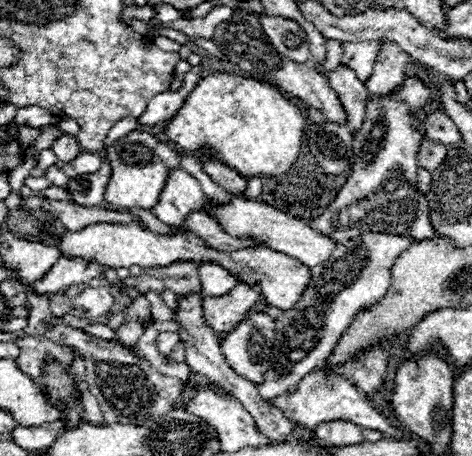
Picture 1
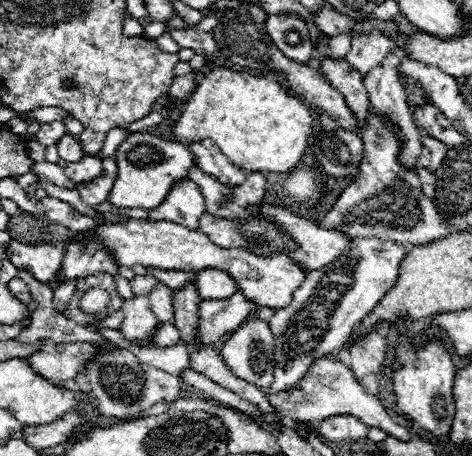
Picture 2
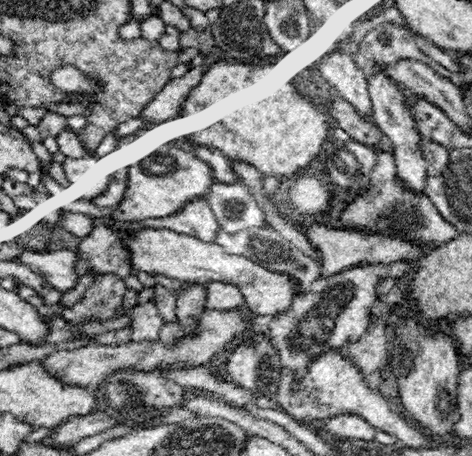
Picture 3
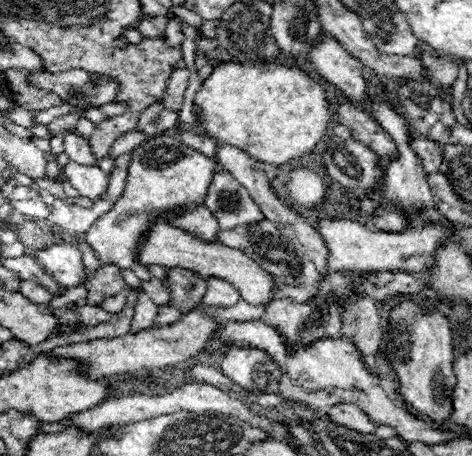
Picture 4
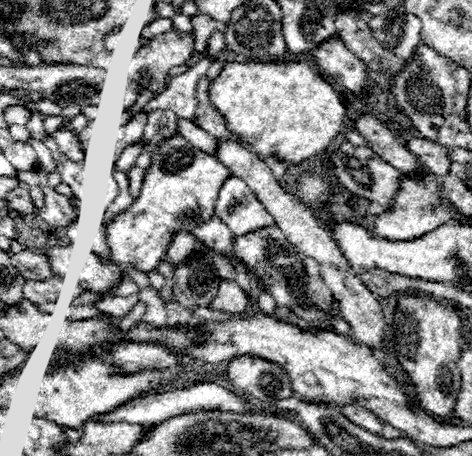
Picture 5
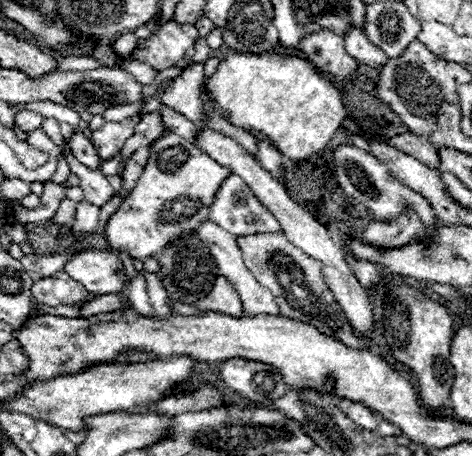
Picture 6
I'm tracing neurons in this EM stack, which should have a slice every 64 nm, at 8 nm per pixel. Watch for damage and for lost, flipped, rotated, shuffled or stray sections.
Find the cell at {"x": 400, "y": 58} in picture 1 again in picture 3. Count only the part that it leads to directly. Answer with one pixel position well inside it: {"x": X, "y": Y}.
{"x": 391, "y": 113}

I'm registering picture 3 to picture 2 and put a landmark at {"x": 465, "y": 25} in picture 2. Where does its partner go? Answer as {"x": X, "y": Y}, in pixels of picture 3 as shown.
{"x": 467, "y": 28}

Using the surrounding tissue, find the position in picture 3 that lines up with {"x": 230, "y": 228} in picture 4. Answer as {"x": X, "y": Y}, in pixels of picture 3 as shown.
{"x": 236, "y": 236}

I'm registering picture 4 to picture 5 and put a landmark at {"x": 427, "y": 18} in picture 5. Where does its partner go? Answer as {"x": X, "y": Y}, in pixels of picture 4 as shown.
{"x": 422, "y": 17}

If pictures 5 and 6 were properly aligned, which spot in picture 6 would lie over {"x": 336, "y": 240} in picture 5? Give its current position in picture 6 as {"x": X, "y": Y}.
{"x": 333, "y": 239}

